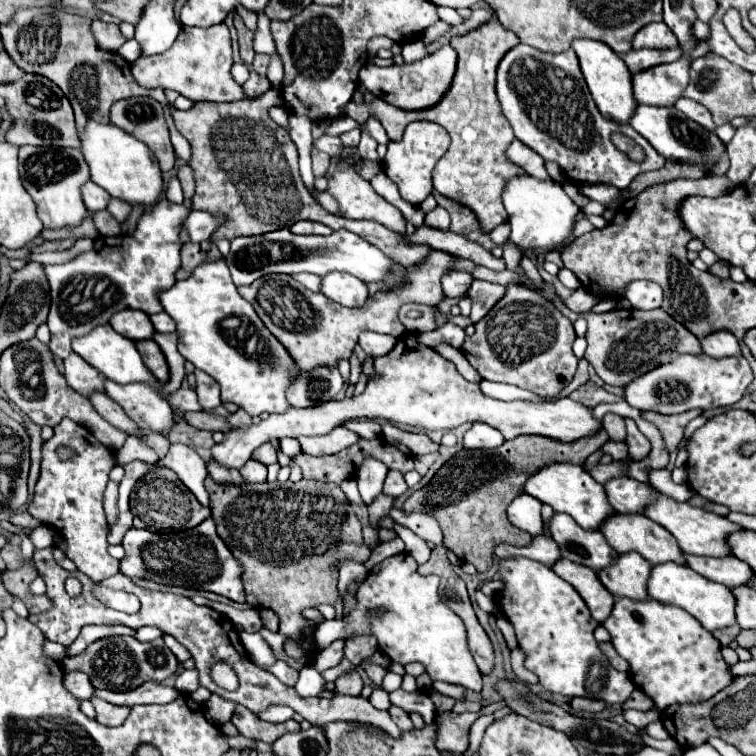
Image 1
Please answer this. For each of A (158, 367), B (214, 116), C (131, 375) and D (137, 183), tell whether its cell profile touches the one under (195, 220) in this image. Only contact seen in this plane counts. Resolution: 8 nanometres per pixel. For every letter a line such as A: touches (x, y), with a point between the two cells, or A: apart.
A: apart
B: touches (214, 214)
C: apart
D: apart

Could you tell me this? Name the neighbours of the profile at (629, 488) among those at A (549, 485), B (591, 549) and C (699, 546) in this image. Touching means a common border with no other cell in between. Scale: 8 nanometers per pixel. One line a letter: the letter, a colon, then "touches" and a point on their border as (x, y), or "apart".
A: touches (607, 498)
B: apart
C: touches (649, 503)

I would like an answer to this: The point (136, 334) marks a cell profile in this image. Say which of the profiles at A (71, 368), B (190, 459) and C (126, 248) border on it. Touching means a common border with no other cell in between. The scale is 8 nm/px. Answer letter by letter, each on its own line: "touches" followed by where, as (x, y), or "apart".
A: apart
B: apart
C: touches (128, 308)

